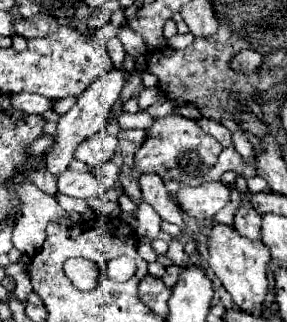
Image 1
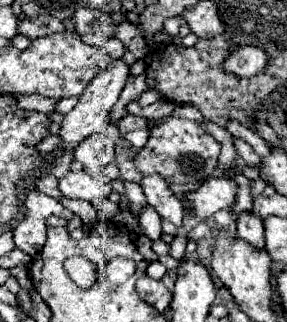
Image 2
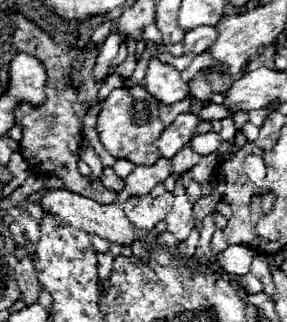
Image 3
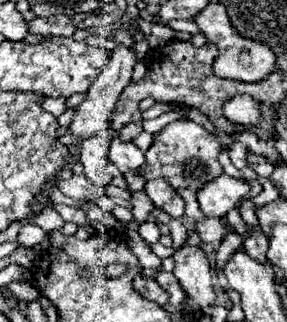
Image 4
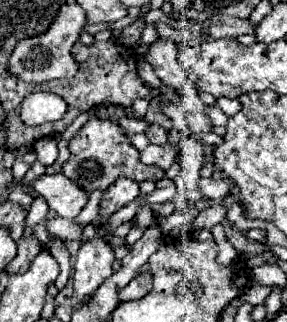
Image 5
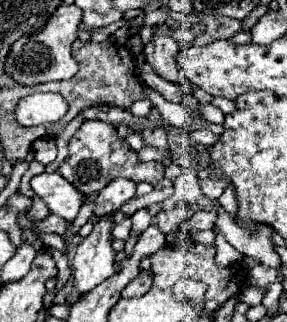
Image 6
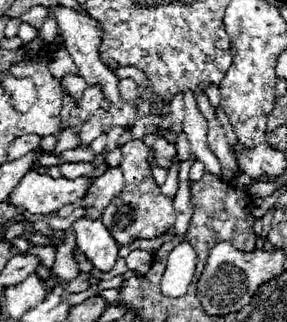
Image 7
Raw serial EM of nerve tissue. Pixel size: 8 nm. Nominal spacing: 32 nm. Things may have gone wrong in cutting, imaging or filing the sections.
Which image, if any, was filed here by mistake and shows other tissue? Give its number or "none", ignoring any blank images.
none

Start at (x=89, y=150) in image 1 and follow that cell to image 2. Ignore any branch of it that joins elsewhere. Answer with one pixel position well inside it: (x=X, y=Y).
(x=94, y=151)

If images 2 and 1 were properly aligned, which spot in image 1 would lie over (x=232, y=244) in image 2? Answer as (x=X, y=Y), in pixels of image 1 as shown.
(x=232, y=244)

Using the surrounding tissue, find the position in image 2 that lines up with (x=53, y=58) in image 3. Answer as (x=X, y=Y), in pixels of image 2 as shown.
(x=260, y=89)

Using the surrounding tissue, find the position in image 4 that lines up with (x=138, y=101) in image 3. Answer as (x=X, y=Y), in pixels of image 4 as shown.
(x=203, y=167)

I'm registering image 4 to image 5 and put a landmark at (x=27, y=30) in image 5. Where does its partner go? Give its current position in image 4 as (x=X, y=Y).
(x=260, y=31)

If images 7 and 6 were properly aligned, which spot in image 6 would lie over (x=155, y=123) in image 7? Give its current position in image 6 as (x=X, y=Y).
(x=182, y=156)

